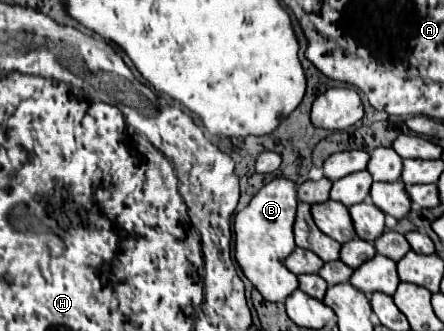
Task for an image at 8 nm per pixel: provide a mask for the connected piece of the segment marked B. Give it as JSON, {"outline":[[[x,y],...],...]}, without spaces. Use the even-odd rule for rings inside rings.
{"outline":[[[274,178],[234,218],[236,260],[242,266],[244,276],[268,302],[284,302],[286,296],[298,288],[298,278],[284,266],[286,256],[296,248],[292,232],[294,212],[298,208],[296,188],[298,186],[288,178]]]}

